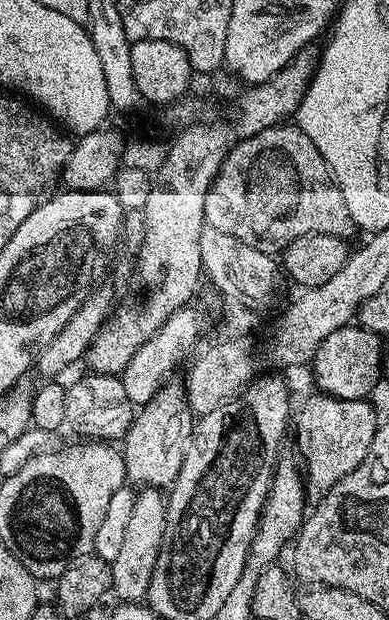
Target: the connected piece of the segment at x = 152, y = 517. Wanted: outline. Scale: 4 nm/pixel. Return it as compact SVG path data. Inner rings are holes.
M145 487L137 493L135 503L131 507L131 520L123 531L123 544L112 561L112 592L117 593L116 600L121 603L137 603L149 592L151 571L155 569L155 559L159 555L159 547L163 543L163 535L167 527L167 501L162 490L156 487Z

